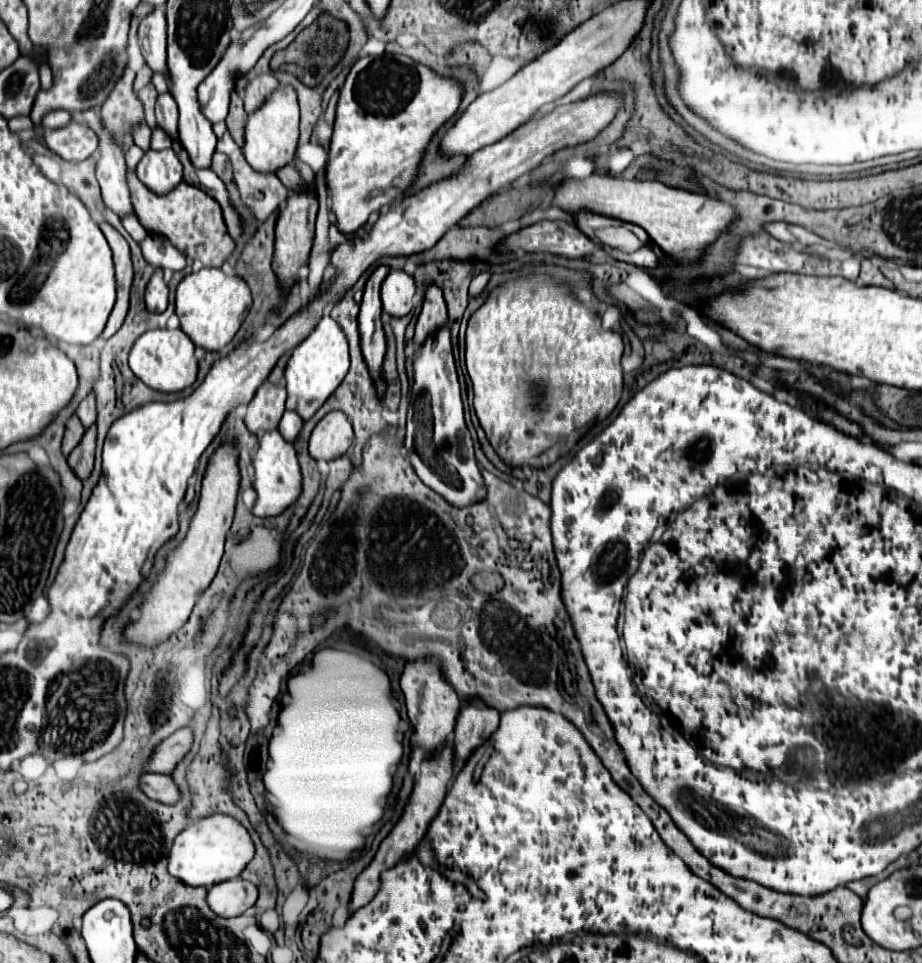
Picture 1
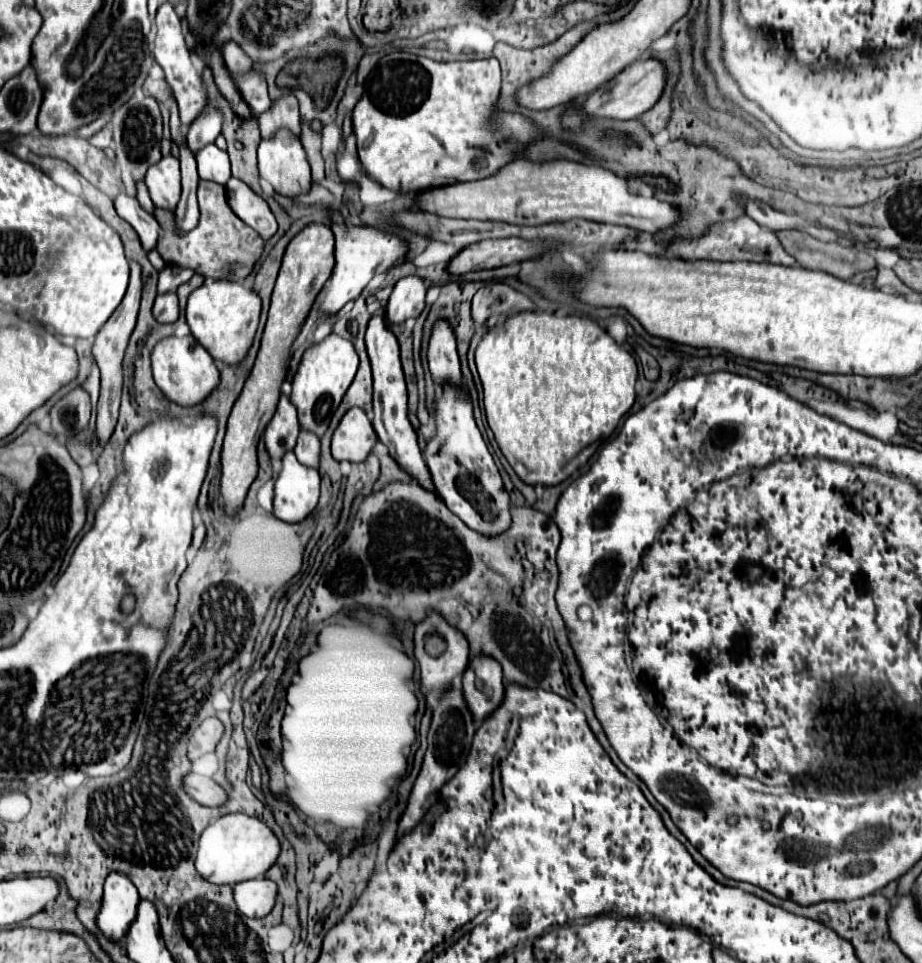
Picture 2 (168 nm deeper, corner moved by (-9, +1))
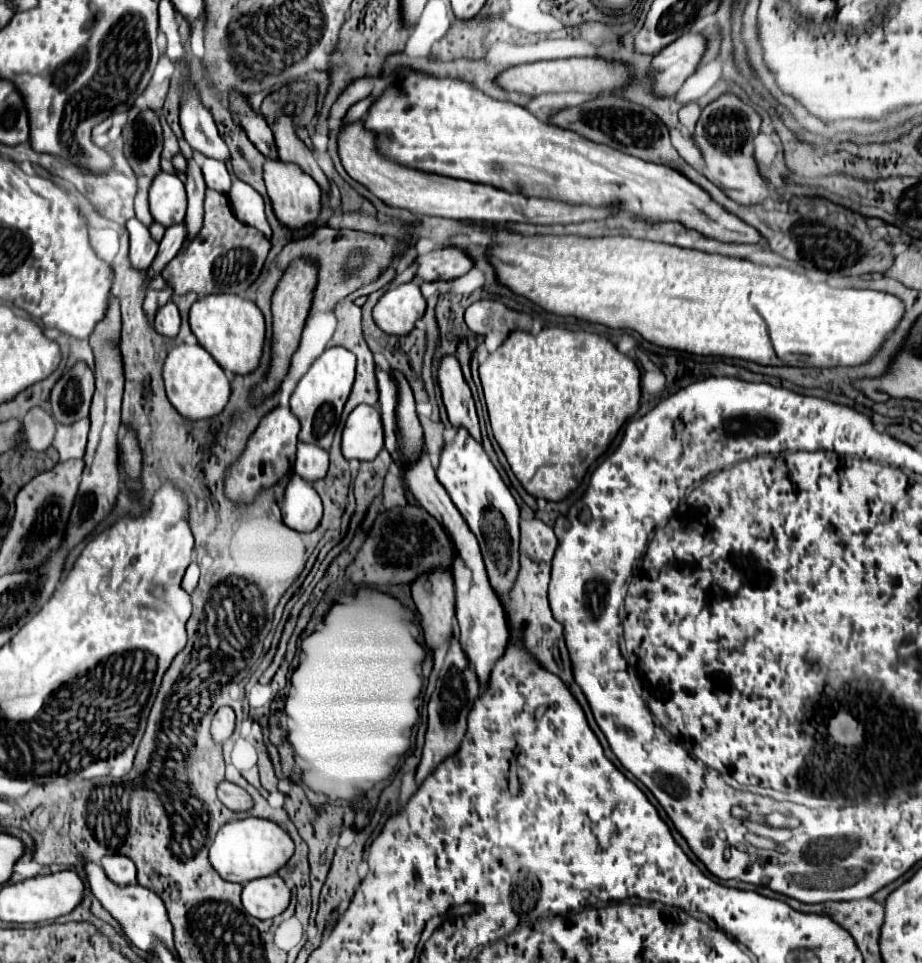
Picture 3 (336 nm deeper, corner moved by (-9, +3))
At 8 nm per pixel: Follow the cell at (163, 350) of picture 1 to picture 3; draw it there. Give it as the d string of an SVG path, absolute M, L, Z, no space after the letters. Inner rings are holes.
M177 345L169 351L165 363L163 363L163 381L165 391L171 401L171 405L187 419L207 419L211 415L217 415L223 411L223 407L229 401L229 379L225 371L219 367L219 363L209 355L205 347L197 345Z

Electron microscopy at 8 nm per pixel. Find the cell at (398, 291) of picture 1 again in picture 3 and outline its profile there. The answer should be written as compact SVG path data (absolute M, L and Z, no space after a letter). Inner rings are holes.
M403 283L389 289L373 309L375 323L391 335L407 335L425 313L425 299L419 283Z

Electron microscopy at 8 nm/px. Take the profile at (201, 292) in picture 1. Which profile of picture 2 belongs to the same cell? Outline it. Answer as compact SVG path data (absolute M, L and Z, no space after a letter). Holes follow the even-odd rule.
M209 279L191 293L185 313L193 337L211 353L211 357L219 359L221 363L235 365L247 357L247 351L253 345L259 325L261 299L239 283Z

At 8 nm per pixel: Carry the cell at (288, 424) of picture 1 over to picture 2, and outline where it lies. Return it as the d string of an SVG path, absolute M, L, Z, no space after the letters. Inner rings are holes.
M301 431L297 445L295 445L295 455L297 455L299 463L303 463L305 467L319 469L319 455L321 455L319 447L321 447L319 437L311 435L309 431Z

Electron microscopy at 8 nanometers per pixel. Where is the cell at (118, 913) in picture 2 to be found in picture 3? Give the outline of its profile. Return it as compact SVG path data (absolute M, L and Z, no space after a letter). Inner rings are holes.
M111 855L101 859L101 867L105 875L115 881L115 885L131 885L135 883L135 865L131 859L123 855Z

